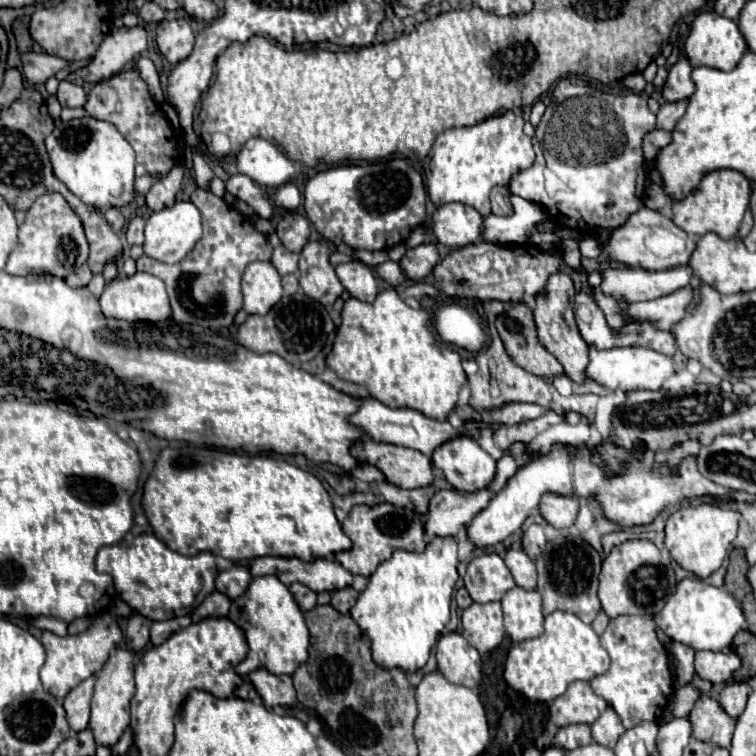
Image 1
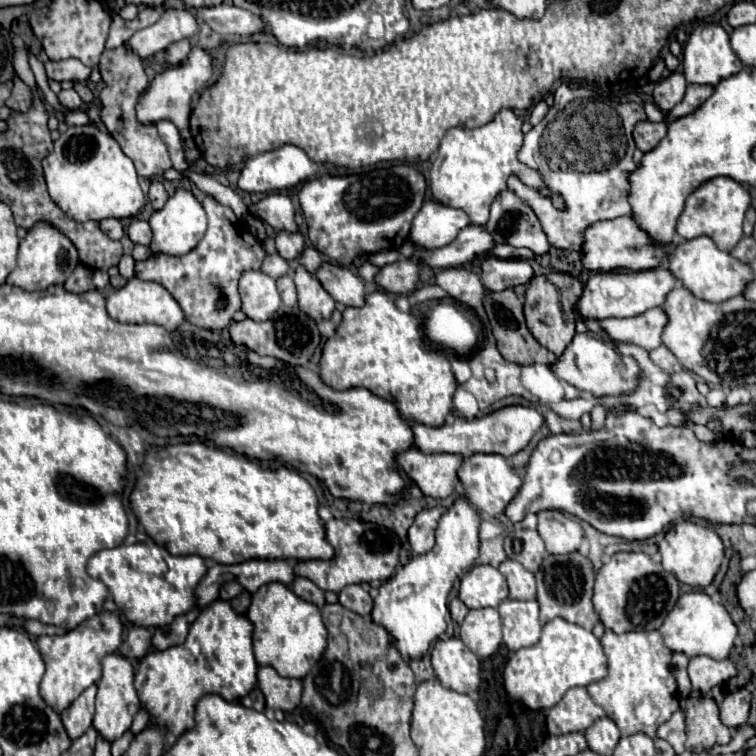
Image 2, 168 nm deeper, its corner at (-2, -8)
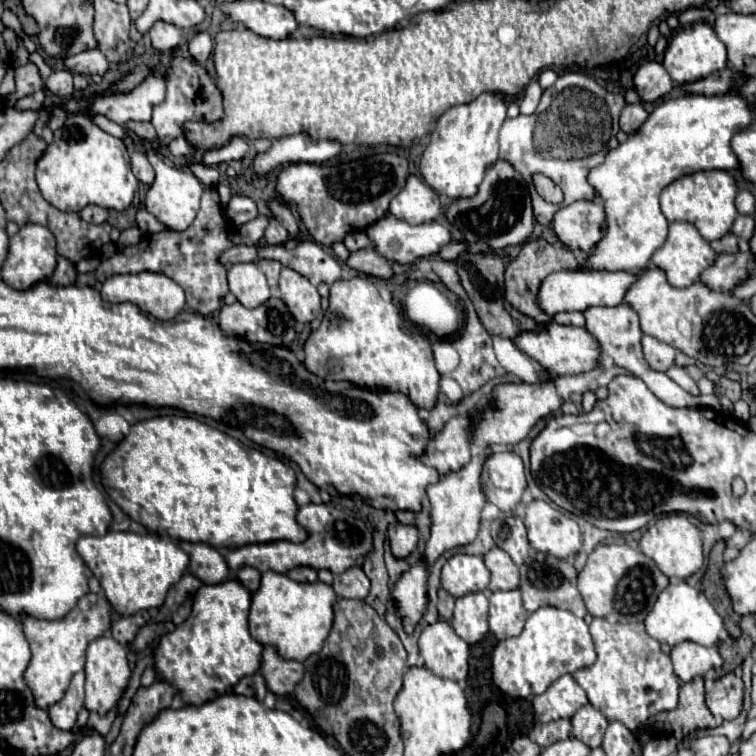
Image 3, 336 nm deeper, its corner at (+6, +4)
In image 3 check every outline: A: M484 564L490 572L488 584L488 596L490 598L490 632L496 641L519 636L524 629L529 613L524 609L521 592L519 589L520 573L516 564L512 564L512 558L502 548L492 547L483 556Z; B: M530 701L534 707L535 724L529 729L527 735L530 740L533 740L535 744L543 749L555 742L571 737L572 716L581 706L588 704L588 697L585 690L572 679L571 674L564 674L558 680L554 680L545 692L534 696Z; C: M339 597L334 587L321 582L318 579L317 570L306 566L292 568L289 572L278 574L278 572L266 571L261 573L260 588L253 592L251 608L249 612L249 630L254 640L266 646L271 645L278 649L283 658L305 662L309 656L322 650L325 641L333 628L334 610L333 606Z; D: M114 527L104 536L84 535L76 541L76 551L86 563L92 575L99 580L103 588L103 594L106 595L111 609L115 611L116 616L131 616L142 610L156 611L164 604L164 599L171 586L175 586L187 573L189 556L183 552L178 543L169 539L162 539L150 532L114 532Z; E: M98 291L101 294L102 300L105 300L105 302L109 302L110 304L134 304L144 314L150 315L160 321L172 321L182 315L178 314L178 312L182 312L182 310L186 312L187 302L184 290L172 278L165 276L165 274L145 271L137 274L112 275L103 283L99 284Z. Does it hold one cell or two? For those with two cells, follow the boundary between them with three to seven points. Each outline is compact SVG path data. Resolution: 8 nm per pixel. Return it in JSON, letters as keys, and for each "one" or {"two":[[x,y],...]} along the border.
{"A":{"two":[[518,589],[496,590],[488,593]]},"B":{"two":[[570,719],[559,718],[547,722],[535,722]]},"C":{"two":[[284,575],[302,582],[318,580]]},"D":"one","E":"one"}

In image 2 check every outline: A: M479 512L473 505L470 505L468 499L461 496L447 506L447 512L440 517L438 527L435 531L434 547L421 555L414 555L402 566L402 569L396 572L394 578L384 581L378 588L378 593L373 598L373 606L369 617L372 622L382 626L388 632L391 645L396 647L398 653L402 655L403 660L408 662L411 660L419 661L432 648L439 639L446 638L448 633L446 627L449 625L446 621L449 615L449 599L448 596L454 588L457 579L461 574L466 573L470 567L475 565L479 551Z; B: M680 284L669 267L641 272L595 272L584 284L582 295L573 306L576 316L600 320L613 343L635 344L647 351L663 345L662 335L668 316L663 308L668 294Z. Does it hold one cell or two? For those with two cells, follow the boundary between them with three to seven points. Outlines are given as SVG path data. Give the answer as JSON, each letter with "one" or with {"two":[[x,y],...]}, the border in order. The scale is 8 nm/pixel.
{"A":"one","B":{"two":[[662,307],[650,307],[646,311],[628,317],[605,317],[600,320]]}}

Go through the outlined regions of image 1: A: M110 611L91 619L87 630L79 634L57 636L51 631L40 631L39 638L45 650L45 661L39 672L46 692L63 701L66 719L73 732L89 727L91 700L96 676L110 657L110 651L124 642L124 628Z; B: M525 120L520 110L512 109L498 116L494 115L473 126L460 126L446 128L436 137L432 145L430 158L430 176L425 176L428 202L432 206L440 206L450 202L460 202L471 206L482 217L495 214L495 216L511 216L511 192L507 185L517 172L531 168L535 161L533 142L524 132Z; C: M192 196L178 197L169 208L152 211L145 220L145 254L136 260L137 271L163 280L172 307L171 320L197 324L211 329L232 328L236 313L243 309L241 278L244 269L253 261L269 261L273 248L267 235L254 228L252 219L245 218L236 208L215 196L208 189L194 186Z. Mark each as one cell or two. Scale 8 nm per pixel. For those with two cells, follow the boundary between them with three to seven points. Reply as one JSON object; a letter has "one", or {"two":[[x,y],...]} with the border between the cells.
{"A":{"two":[[95,676],[92,674],[80,681],[61,699]]},"B":{"two":[[506,186],[496,185],[489,192],[488,199],[491,213]]},"C":{"two":[[187,197],[199,211],[202,224],[200,238],[175,263],[165,263],[145,253]]}}

